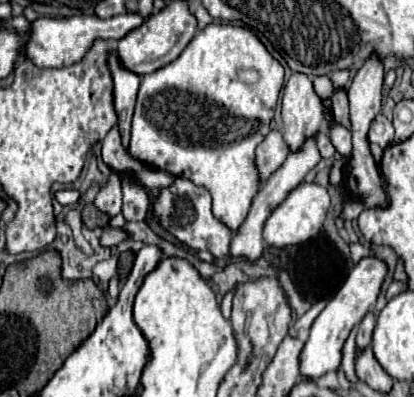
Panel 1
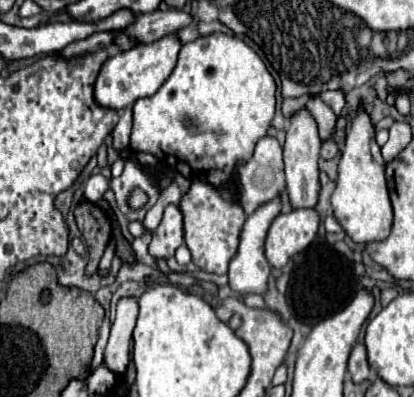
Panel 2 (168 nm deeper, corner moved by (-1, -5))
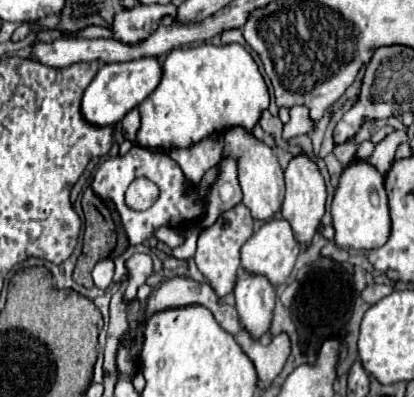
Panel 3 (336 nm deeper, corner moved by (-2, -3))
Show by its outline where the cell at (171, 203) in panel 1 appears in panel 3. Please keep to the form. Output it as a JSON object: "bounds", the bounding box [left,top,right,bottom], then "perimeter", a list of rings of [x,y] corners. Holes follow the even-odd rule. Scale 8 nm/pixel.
{"bounds":[194,204,254,298],"perimeter":[[[236,204],[232,212],[224,212],[224,216],[220,216],[220,220],[212,224],[212,228],[204,228],[198,236],[198,250],[196,250],[194,262],[198,270],[210,280],[214,292],[220,298],[234,290],[236,274],[240,270],[240,248],[254,234],[252,226],[254,222],[252,222],[252,214],[248,212],[248,208],[244,204]]]}

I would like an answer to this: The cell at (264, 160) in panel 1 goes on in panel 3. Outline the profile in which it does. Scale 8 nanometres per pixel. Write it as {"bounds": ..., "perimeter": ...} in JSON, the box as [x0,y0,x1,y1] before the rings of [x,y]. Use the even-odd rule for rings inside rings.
{"bounds":[222,128,284,220],"perimeter":[[[230,128],[224,134],[224,150],[222,156],[226,158],[234,158],[240,164],[240,172],[238,172],[238,180],[244,192],[242,204],[252,212],[252,218],[258,220],[270,220],[282,206],[284,200],[284,172],[280,168],[278,156],[274,154],[274,150],[256,140],[254,136],[246,134],[242,128]]]}

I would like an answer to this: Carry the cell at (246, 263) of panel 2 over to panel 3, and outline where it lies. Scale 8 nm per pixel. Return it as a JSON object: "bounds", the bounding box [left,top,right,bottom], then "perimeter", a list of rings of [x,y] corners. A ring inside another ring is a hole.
{"bounds":[234,268,276,338],"perimeter":[[[244,268],[240,270],[234,286],[236,310],[242,326],[254,336],[262,338],[270,328],[272,310],[274,310],[274,294],[276,288],[264,280],[264,276],[248,276]]]}

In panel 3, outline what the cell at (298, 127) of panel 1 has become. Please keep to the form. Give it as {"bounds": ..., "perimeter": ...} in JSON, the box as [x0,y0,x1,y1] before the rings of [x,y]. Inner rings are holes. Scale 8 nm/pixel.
{"bounds":[282,154,326,244],"perimeter":[[[298,154],[294,156],[286,170],[284,170],[285,179],[285,196],[284,204],[282,204],[282,216],[292,224],[296,240],[300,244],[308,244],[312,240],[312,236],[316,234],[320,220],[324,216],[324,204],[326,204],[326,184],[324,178],[320,174],[320,168],[316,166],[316,162],[308,156],[308,154]]]}

